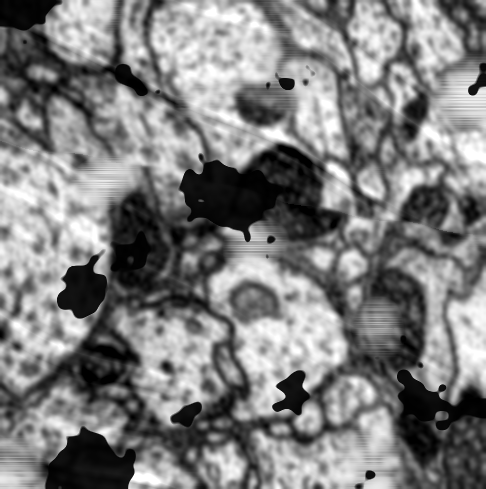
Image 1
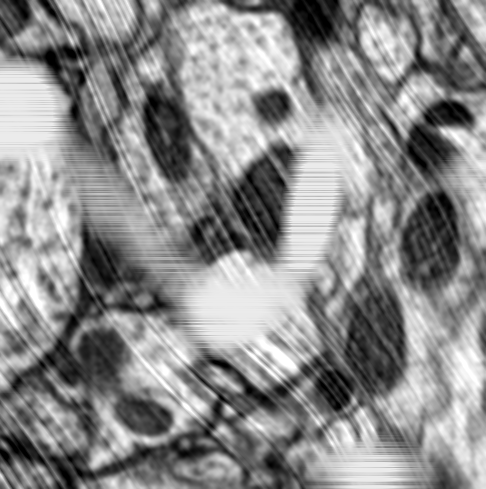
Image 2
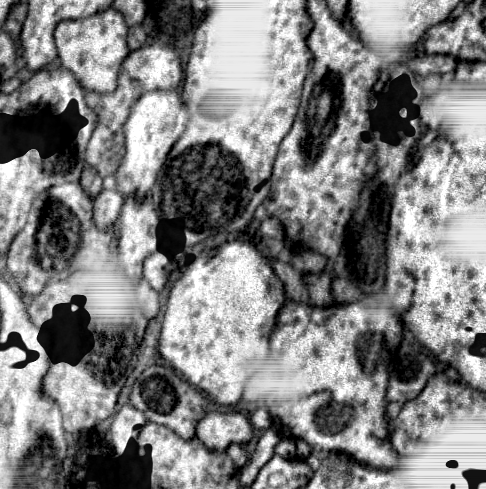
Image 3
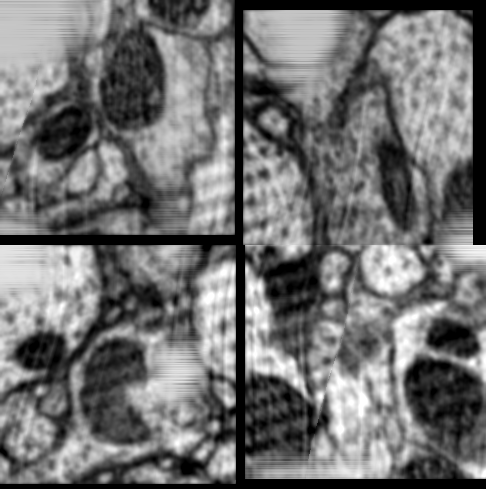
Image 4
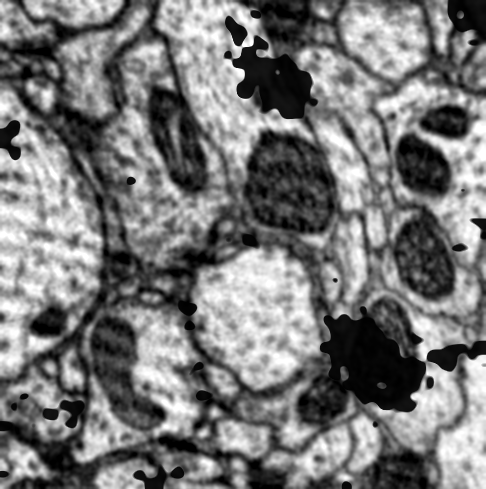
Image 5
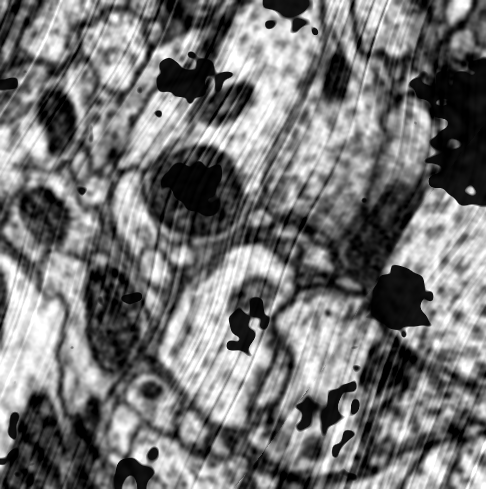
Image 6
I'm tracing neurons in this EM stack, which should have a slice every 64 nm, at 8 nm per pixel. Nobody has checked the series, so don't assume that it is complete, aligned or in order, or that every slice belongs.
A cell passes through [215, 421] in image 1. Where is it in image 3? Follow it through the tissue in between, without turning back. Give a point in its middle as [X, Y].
[285, 448]

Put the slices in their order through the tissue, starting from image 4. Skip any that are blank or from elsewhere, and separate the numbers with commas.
4, 5, 2, 3, 6, 1

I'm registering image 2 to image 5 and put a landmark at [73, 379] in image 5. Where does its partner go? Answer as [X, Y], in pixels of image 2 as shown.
[67, 392]

